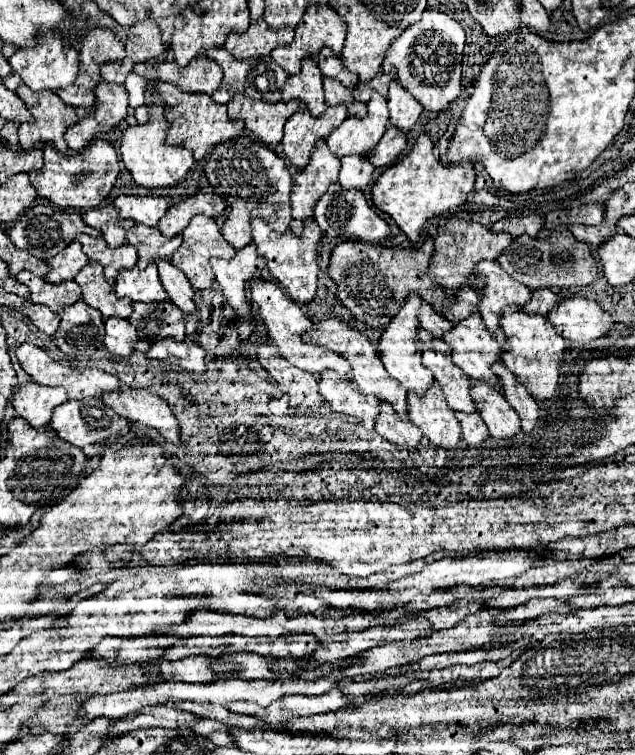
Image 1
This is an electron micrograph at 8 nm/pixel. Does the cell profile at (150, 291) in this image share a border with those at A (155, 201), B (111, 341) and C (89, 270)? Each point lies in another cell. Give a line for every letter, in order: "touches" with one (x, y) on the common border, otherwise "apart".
A: apart
B: apart
C: touches (122, 296)

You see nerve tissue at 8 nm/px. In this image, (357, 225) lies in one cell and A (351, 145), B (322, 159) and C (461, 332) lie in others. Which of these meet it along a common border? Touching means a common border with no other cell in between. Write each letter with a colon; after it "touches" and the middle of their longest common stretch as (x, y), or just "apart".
A: apart
B: touches (322, 194)
C: apart

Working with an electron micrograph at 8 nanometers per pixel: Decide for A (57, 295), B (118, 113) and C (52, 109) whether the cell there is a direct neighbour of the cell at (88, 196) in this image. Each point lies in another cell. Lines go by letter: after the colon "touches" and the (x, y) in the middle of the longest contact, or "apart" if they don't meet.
A: apart
B: touches (85, 146)
C: touches (56, 149)

